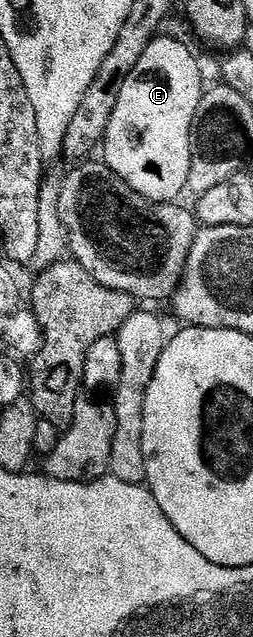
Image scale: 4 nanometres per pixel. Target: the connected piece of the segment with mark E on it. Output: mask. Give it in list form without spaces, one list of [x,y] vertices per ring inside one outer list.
[[[165,35],[149,41],[143,58],[139,58],[135,70],[127,74],[123,90],[119,90],[119,102],[103,141],[103,160],[143,198],[173,202],[189,186],[191,126],[195,110],[199,110],[203,83],[192,50],[183,41]]]

